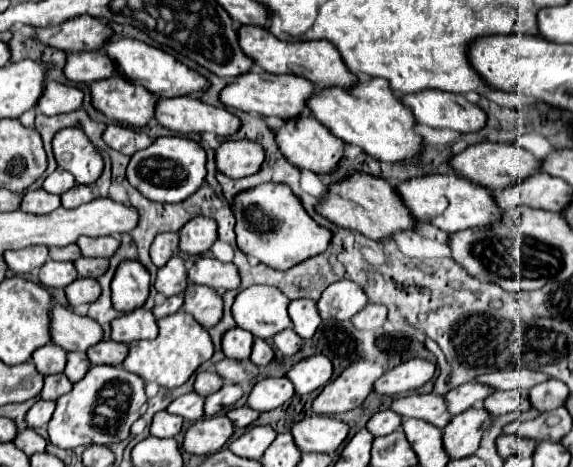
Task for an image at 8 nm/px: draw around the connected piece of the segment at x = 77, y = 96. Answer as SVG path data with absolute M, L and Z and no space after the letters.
M48 81L44 85L44 91L38 99L36 109L44 115L60 115L60 113L70 113L74 109L80 109L82 105L82 91L72 87L72 85L64 85L64 83L56 83L56 81Z

